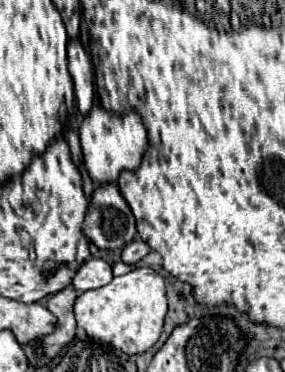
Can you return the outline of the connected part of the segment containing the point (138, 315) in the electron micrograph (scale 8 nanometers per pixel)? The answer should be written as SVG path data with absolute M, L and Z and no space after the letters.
M135 267L131 273L113 277L113 281L105 287L85 291L75 301L75 317L77 325L97 341L103 341L115 349L121 349L125 355L141 355L147 353L159 339L163 331L163 319L167 313L167 295L165 295L165 281L157 275L151 267Z

